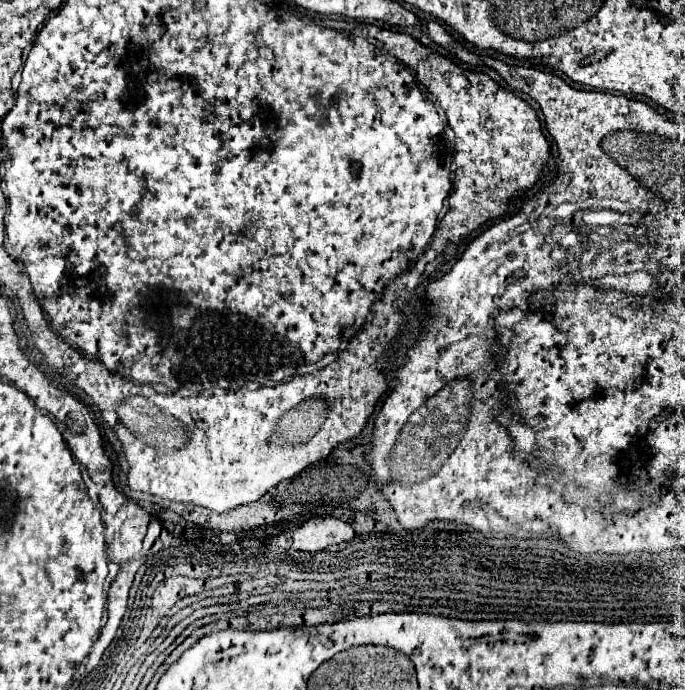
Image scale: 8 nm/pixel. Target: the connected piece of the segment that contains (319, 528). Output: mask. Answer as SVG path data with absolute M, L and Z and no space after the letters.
M316 517L302 523L296 531L292 531L294 549L302 551L318 551L332 543L350 541L352 537L354 537L352 525L336 517Z

